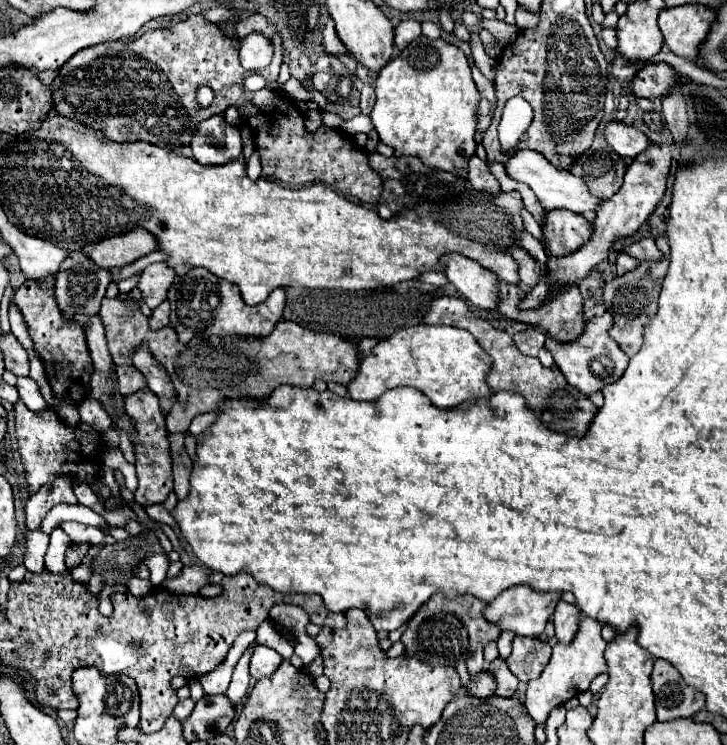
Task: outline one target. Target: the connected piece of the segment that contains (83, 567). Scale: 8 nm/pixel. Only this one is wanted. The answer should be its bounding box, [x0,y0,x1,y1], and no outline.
[71,543,105,583]

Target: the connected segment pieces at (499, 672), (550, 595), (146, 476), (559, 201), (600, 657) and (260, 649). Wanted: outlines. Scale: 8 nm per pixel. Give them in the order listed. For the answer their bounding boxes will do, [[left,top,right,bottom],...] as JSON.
[[487,658,519,696],[483,586,561,636],[125,388,173,507],[505,150,601,214],[525,614,607,724],[251,646,283,680]]

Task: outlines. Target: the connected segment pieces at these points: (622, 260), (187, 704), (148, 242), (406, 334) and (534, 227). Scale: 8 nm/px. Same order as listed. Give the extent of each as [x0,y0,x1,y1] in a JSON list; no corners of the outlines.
[[615,252,637,274],[173,698,195,722],[89,228,155,270],[347,324,493,408],[521,208,541,238]]

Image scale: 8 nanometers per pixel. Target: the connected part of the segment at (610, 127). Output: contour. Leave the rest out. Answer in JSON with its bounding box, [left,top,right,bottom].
[605,120,649,158]

